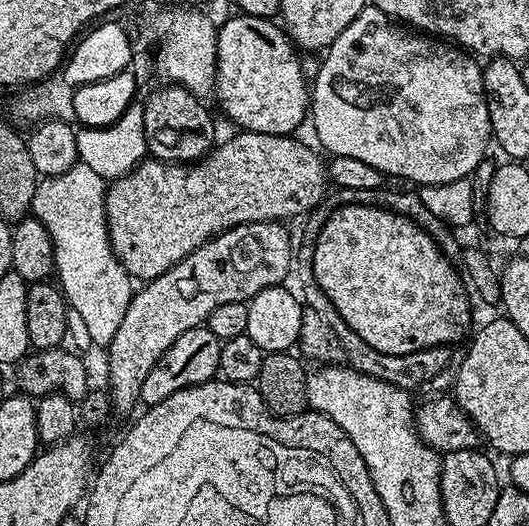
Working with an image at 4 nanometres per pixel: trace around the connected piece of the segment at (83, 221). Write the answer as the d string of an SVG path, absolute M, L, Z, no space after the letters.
M82 162L75 163L68 173L60 173L43 178L39 182L34 194L34 205L32 208L33 218L43 223L44 229L51 237L54 246L54 266L56 272L57 286L62 288L62 294L71 312L78 314L86 335L101 349L109 348L112 337L116 337L116 329L120 329L120 321L124 321L124 313L128 313L128 305L134 296L136 287L132 277L120 265L116 253L110 244L110 234L106 224L106 188L107 180L100 177L93 169Z

